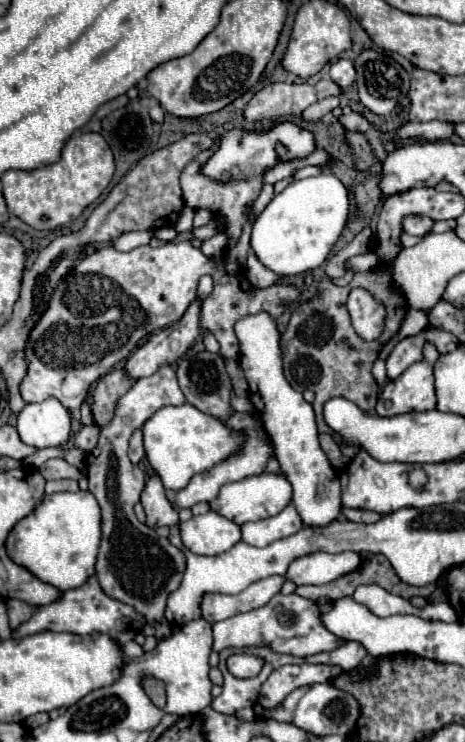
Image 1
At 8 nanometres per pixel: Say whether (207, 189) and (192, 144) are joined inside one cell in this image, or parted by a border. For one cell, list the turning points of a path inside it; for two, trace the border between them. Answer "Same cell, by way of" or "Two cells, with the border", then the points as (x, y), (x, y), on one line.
Two cells, with the border (185, 205), (180, 182), (182, 170), (184, 170), (186, 164), (192, 158), (195, 158), (200, 152), (211, 148), (212, 140)

